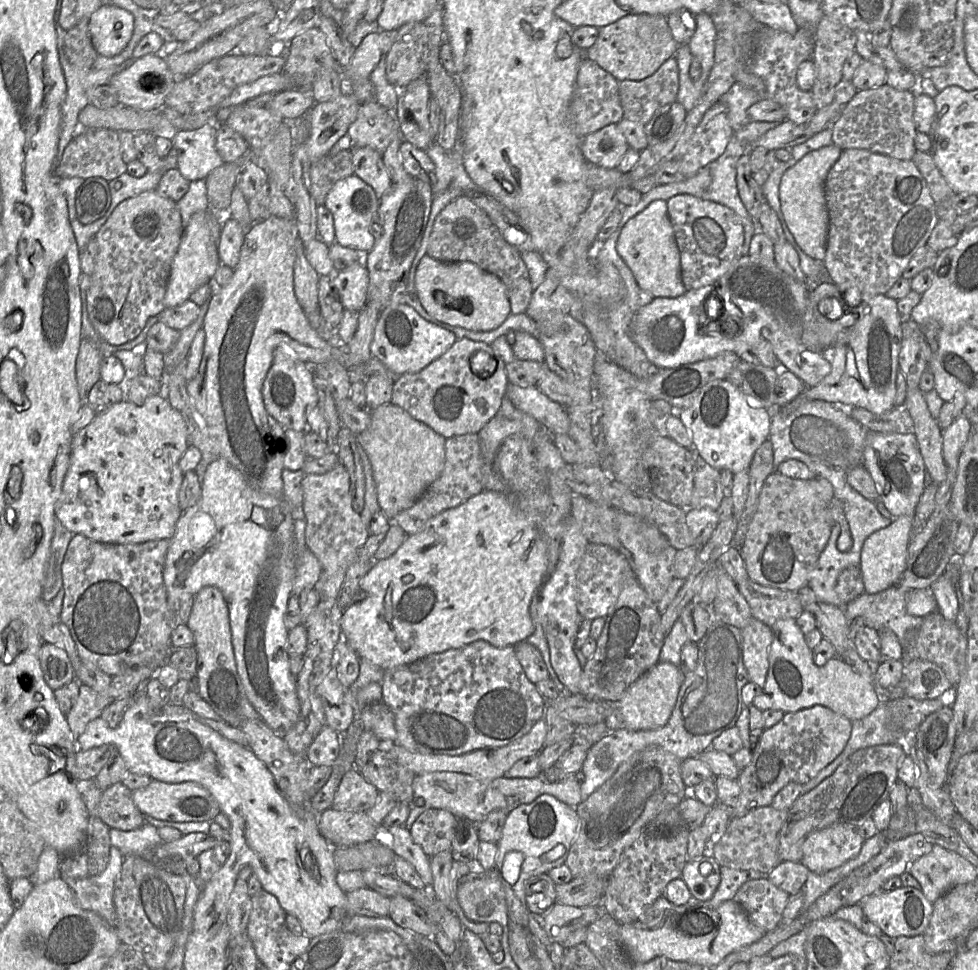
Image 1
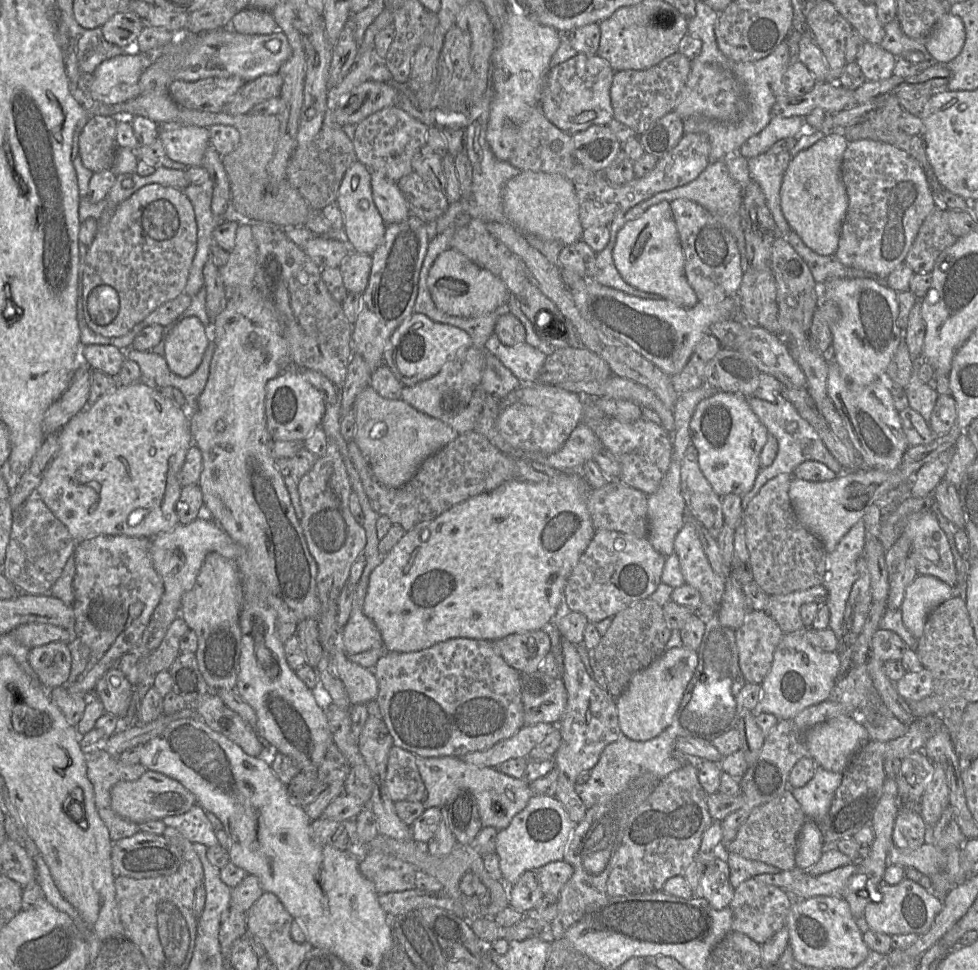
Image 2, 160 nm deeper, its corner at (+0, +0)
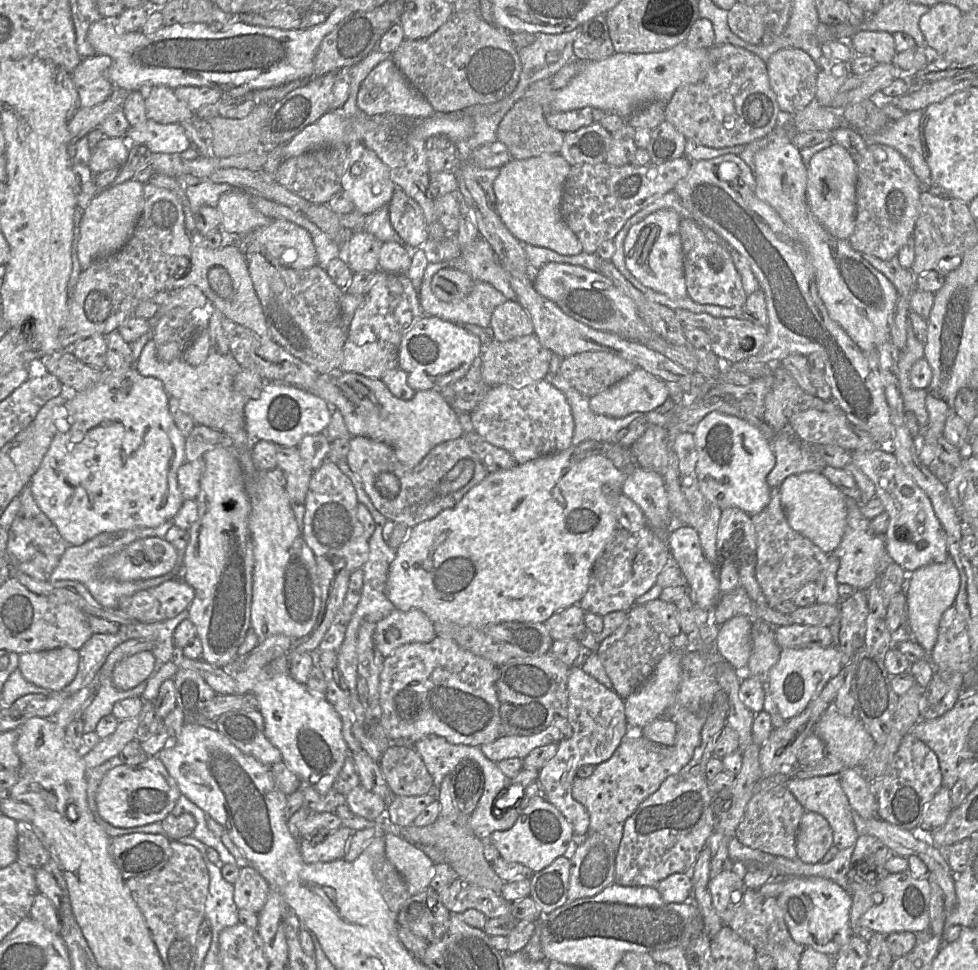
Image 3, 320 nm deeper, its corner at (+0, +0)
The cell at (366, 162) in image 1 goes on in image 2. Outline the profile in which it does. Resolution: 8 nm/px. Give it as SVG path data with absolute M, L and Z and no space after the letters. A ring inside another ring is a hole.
M371 171L371 190L375 206L385 224L401 223L411 215L396 182L382 173Z

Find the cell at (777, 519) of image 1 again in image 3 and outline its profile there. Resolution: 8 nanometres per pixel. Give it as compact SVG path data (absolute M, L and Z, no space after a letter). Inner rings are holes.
M779 487L771 488L769 504L759 514L751 516L751 521L757 537L755 576L767 604L773 607L792 601L804 584L816 581L829 555L790 527L781 505Z

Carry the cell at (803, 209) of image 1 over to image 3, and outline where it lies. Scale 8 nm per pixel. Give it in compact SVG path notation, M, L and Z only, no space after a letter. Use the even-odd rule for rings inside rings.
M834 142L814 154L806 168L806 198L810 210L832 236L848 240L856 222L856 161L844 147Z

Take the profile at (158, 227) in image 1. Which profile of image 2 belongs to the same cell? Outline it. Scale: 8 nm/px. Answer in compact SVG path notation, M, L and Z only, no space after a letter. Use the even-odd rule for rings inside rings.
M150 184L120 203L110 220L98 227L86 253L83 269L83 313L88 328L98 336L123 336L157 307L183 293L196 248L195 212L190 200L181 190Z

